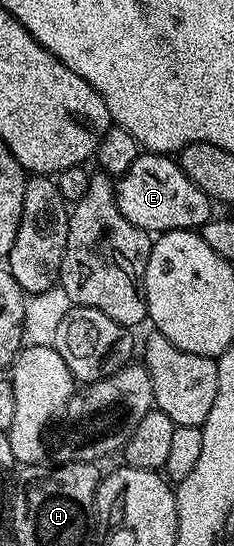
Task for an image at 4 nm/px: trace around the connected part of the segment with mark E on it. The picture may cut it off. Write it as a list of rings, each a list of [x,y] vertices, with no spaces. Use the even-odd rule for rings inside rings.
[[[157,152],[139,153],[138,159],[117,179],[120,212],[136,228],[147,232],[198,230],[212,217],[212,200],[178,167],[173,157]]]

